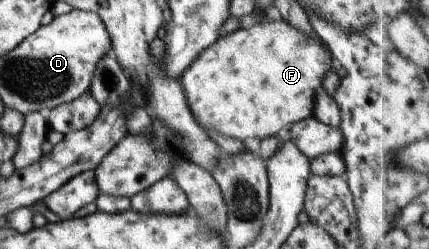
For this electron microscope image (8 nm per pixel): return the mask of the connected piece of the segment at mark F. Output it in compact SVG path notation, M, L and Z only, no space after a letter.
M283 19L257 21L250 29L238 28L218 38L192 61L179 81L187 95L188 109L208 135L218 133L243 142L252 138L262 141L267 137L283 135L293 123L314 115L316 91L328 75L330 65L332 53L320 39L294 29Z

